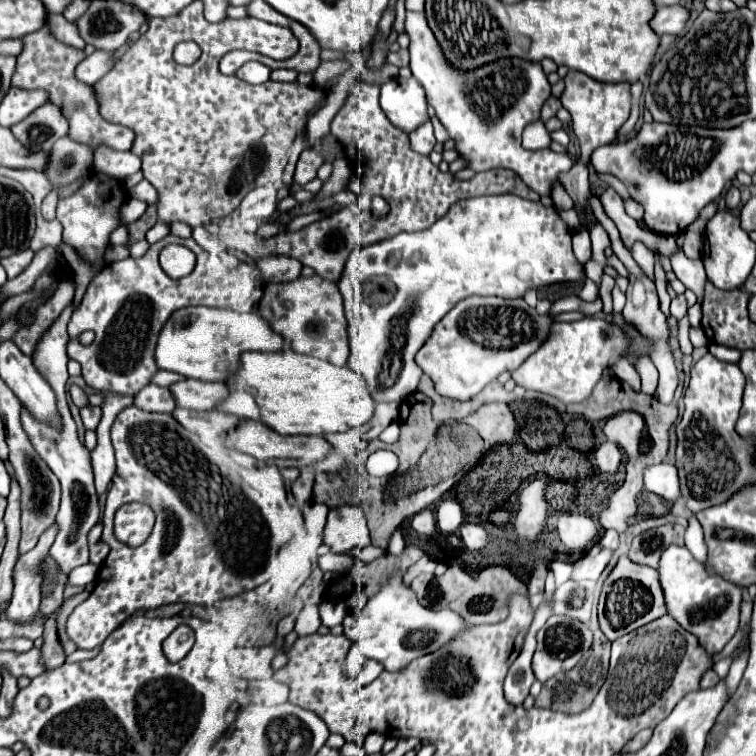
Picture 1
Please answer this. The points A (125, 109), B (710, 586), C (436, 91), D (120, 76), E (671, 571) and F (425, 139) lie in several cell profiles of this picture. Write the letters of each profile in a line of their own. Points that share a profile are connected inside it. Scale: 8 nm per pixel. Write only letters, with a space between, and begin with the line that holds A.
A D
B E
C
F

